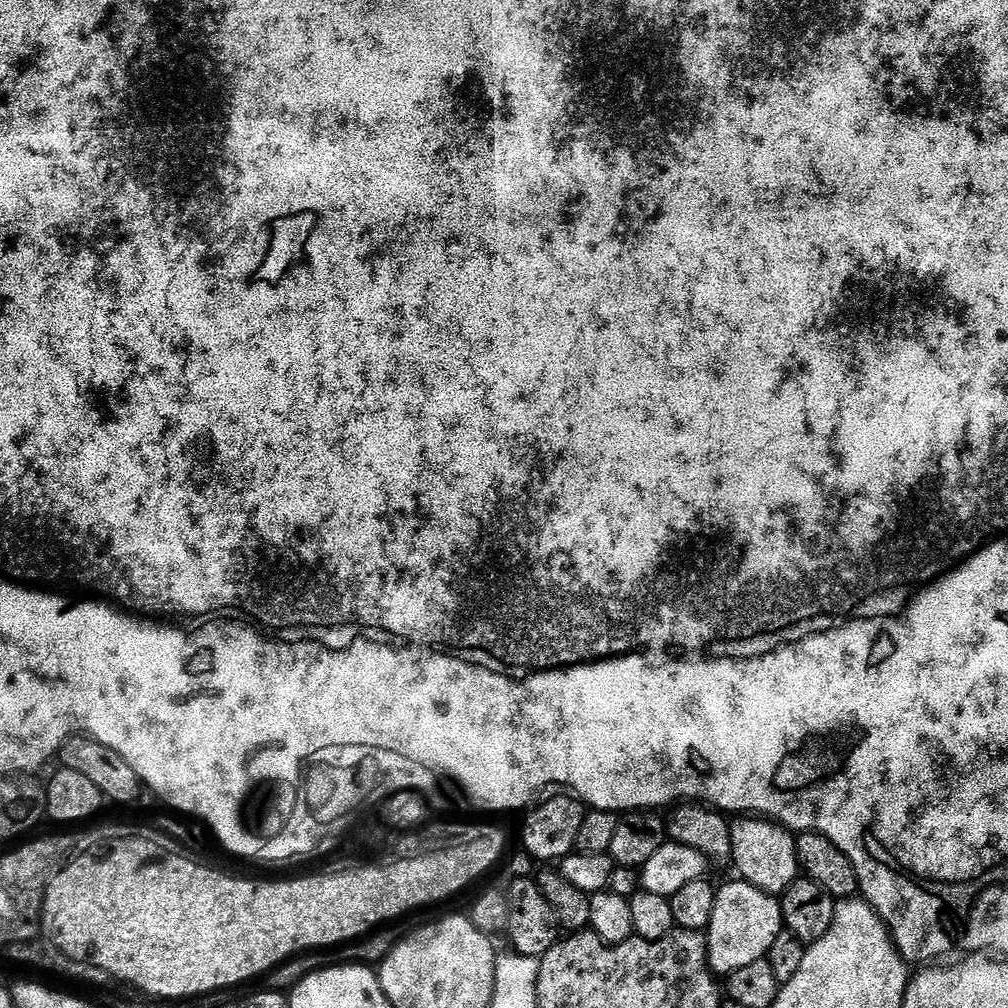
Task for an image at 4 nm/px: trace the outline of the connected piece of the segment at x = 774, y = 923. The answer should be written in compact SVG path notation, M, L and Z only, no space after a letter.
M733 879L729 884L716 888L714 914L706 929L708 965L720 978L727 978L734 970L742 970L742 966L750 966L750 962L765 959L770 946L774 946L774 938L785 931L780 900L748 884L744 879Z

